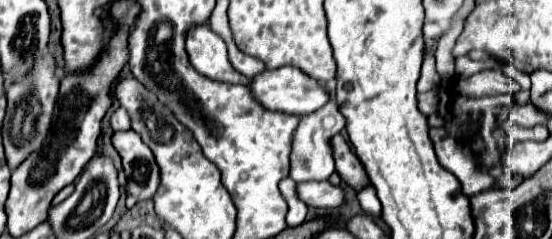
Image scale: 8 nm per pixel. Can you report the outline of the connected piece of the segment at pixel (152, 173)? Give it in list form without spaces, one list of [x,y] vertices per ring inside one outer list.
[[[134,130],[114,132],[112,146],[120,154],[128,178],[126,206],[132,208],[136,202],[152,198],[160,184],[160,172],[152,150],[142,142],[142,138]]]

